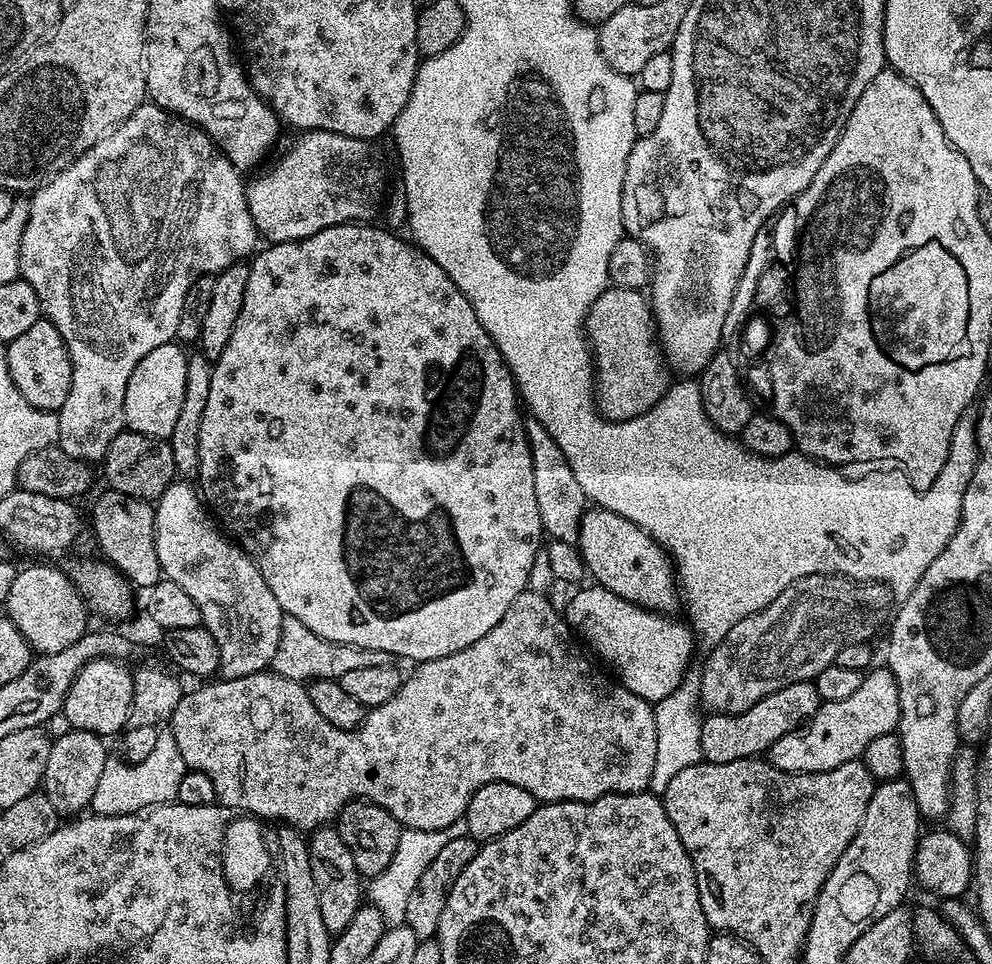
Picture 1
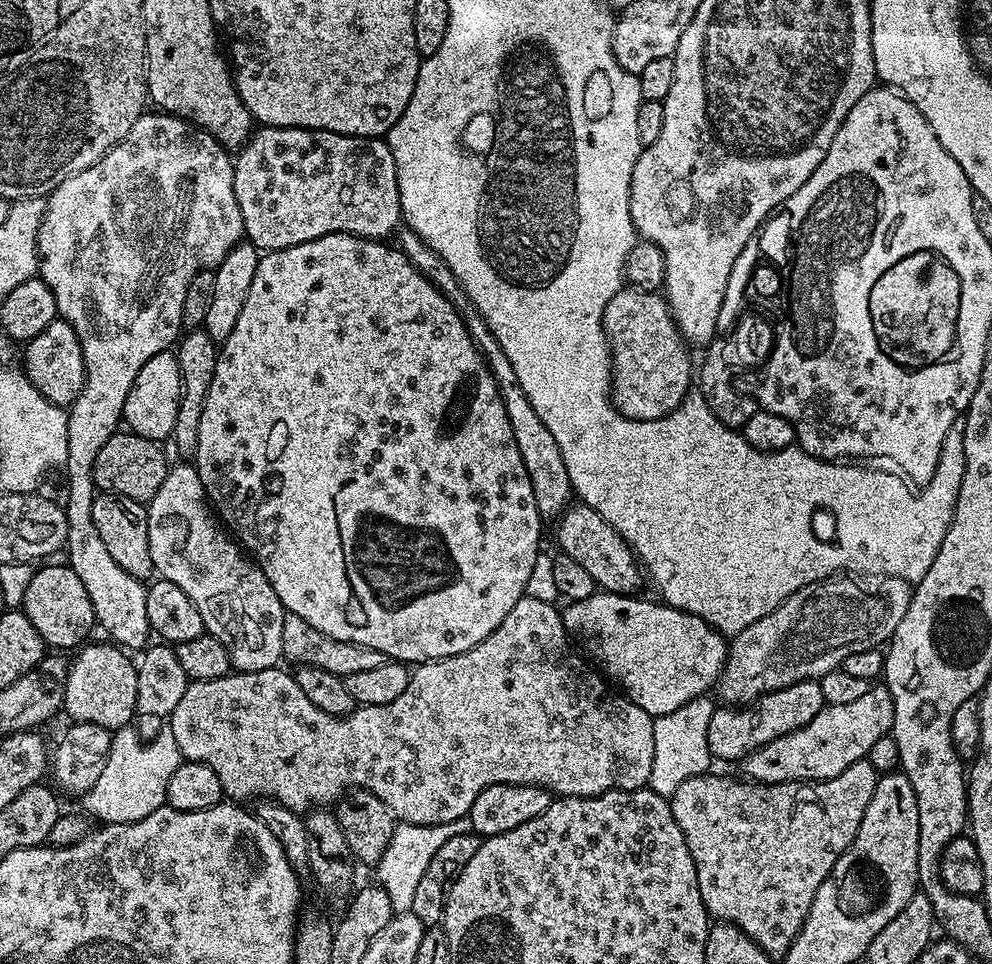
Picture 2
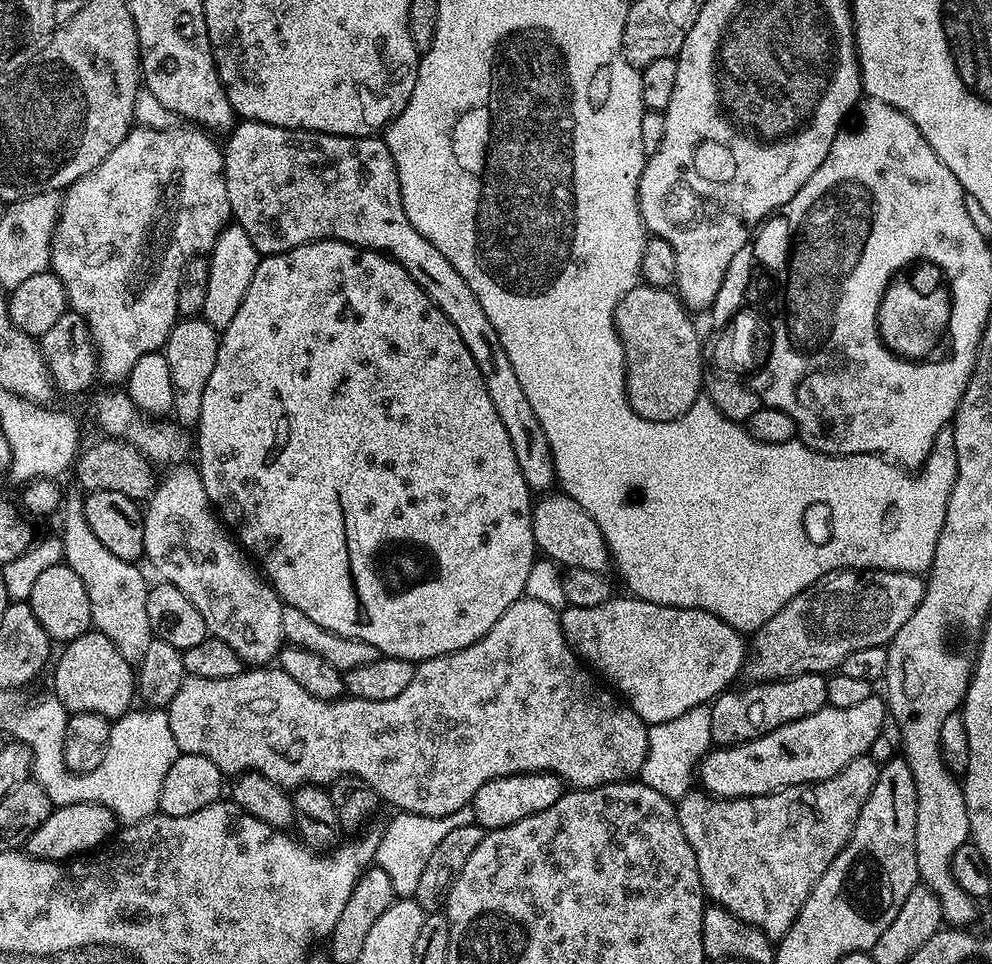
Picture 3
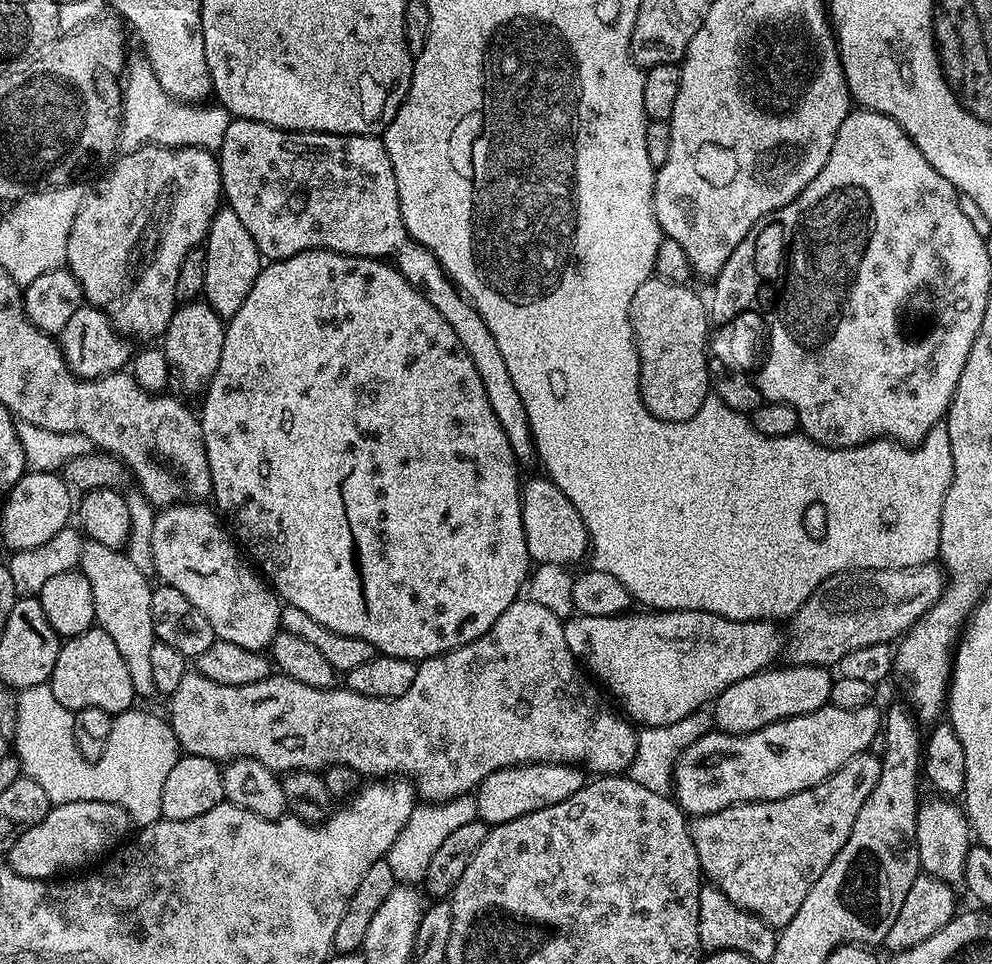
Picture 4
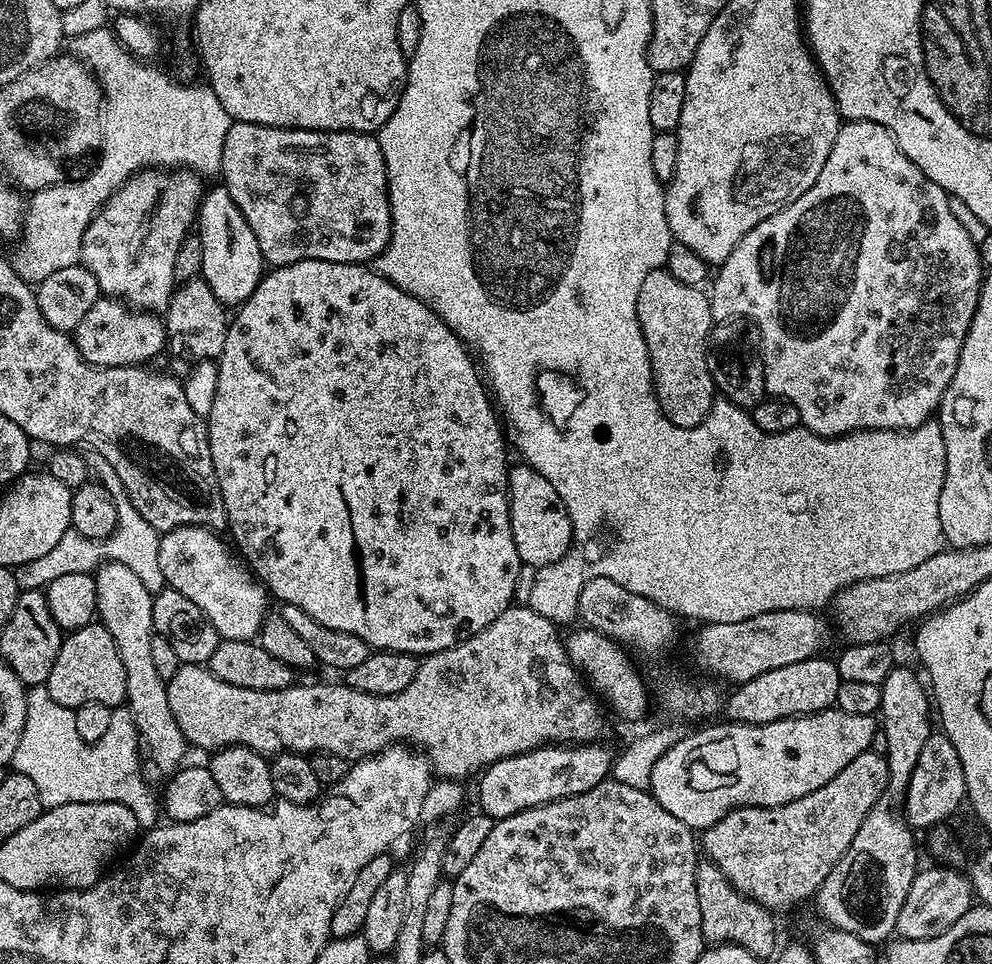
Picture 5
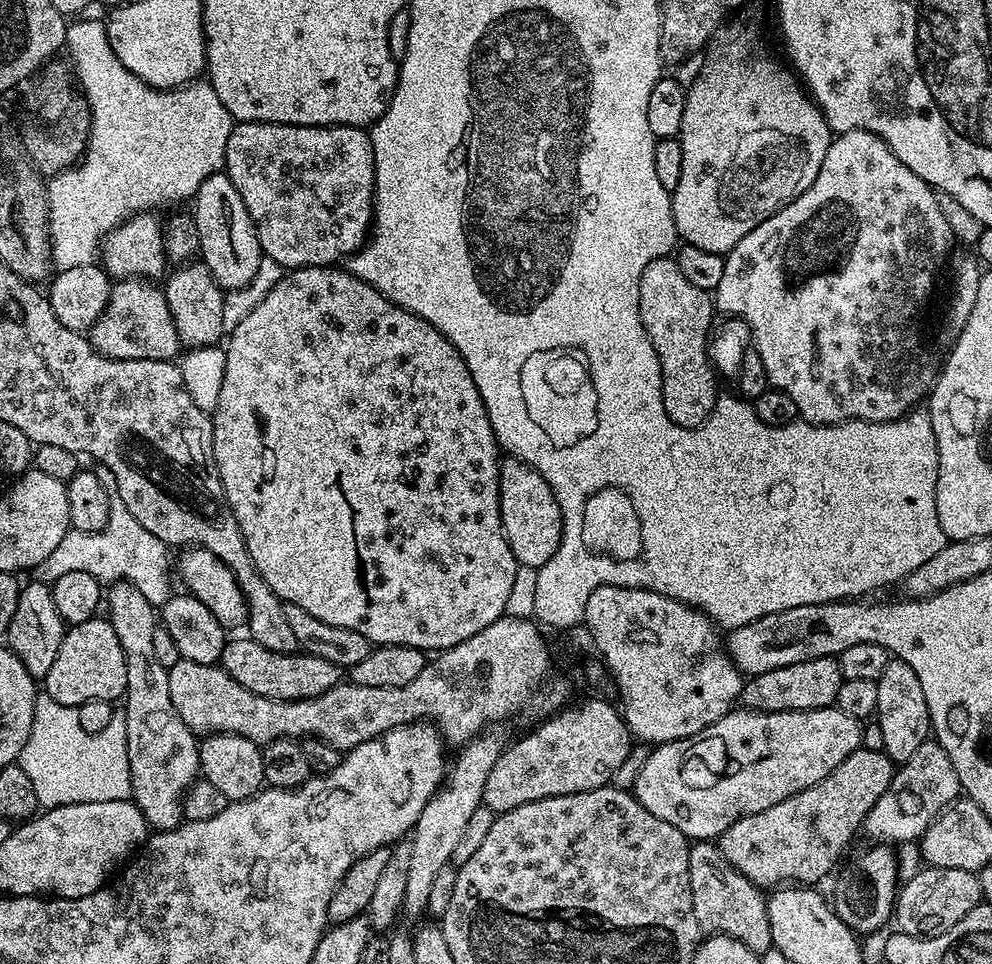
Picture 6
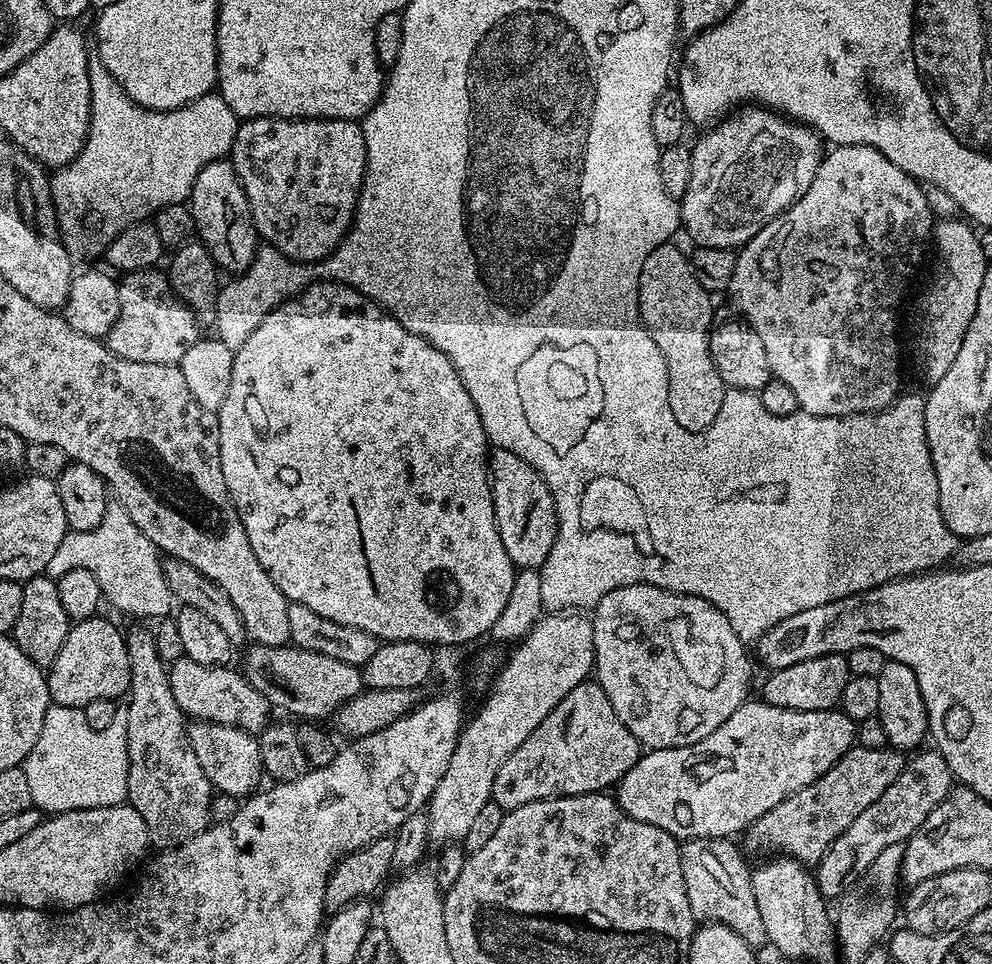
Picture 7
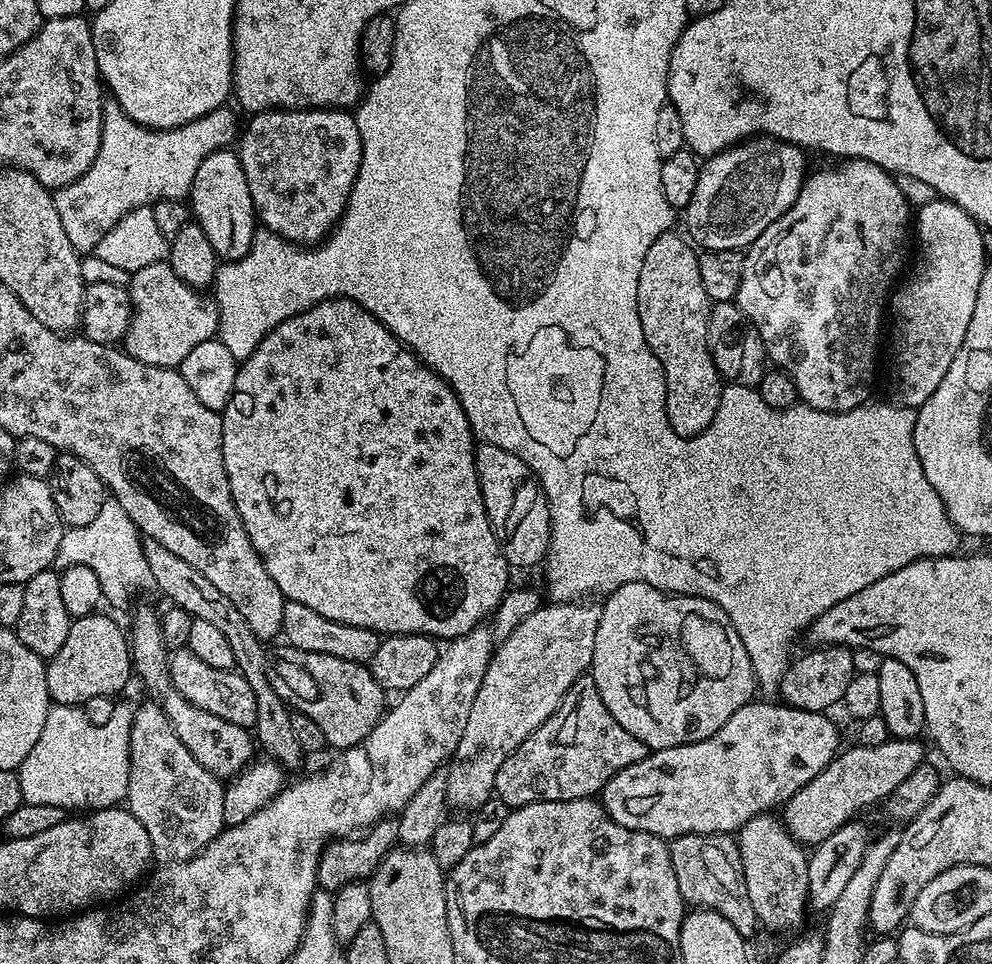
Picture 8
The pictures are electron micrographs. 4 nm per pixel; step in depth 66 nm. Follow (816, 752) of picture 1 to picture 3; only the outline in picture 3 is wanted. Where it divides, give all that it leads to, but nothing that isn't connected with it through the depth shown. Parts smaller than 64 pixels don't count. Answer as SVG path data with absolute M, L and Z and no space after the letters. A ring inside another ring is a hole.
M873 694L866 702L849 708L830 708L825 706L806 718L798 718L786 726L778 726L778 730L770 730L770 734L762 734L745 744L730 744L716 746L708 752L698 765L699 787L709 796L721 800L733 800L739 796L765 796L779 788L789 788L795 784L816 784L820 780L838 774L854 758L867 756L870 746L874 746L874 738L885 731L884 720L889 719L885 701L879 695Z

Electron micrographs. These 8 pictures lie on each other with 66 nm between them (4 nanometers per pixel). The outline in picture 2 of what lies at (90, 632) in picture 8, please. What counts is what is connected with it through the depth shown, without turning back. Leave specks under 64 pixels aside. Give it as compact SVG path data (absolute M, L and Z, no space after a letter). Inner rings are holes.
M111 642L92 643L85 643L75 653L77 656L71 657L64 687L63 711L69 712L76 722L90 722L94 726L113 730L127 728L136 716L138 698L138 678L133 657L128 657L131 655L125 649Z

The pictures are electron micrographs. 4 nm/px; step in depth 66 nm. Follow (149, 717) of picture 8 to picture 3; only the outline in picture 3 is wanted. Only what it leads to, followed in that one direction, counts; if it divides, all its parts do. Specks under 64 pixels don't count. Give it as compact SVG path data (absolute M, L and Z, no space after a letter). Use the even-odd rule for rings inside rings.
M80 490L75 491L69 496L67 493L62 500L64 521L60 524L58 535L64 546L63 563L68 564L70 570L74 570L74 574L78 574L78 578L82 578L82 586L86 586L86 598L90 598L92 628L106 634L106 638L110 638L110 642L114 642L114 646L118 646L118 654L122 654L122 658L126 658L129 664L139 665L140 659L146 654L146 650L154 638L150 630L150 618L146 618L146 594L150 587L149 581L144 581L143 574L136 569L137 565L133 561L117 558L115 554L110 554L110 550L106 550L106 546L102 546L102 542L98 542L94 530L90 530L90 522L86 522L85 493Z

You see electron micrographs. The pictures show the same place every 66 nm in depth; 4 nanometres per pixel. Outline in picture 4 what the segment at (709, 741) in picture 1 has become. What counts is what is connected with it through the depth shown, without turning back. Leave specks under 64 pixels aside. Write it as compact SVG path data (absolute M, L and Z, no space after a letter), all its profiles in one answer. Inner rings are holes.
M818 664L780 667L769 666L764 671L750 678L742 678L742 682L734 682L734 686L722 690L722 694L715 697L710 708L715 727L731 736L744 736L747 732L757 732L766 726L777 724L779 720L810 714L829 703L834 676L827 667Z

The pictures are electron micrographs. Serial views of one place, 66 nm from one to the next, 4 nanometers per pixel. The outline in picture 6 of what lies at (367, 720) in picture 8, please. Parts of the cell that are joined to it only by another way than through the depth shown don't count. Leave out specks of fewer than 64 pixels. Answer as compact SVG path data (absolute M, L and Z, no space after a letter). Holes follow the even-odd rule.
M251 638L229 639L218 664L238 686L246 686L246 690L254 690L254 694L262 694L262 698L275 700L309 700L342 680L342 670L334 662L326 662L326 658L296 652L278 654L278 650L266 650L266 646L258 646Z

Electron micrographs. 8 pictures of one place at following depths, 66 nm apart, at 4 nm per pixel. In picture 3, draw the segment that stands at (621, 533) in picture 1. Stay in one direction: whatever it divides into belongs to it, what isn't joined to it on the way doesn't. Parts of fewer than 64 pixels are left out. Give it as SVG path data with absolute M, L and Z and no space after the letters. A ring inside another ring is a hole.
M549 491L533 503L532 529L537 549L553 564L565 569L581 568L603 573L609 571L610 557L602 538L602 530L598 530L594 518L590 518L590 514L586 514L586 510L582 510L574 498L565 496L563 491Z

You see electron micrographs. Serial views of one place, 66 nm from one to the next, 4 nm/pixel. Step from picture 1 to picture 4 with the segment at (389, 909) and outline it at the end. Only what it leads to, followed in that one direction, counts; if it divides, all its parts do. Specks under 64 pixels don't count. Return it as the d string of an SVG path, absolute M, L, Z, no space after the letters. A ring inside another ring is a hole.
M472 794L450 798L440 804L417 803L406 826L402 826L398 838L394 838L394 846L390 846L386 857L390 870L394 870L394 878L397 882L419 885L430 866L430 858L434 858L438 846L442 846L446 834L450 834L450 830L458 830L458 826L466 826L466 822L474 819L477 819L476 798Z

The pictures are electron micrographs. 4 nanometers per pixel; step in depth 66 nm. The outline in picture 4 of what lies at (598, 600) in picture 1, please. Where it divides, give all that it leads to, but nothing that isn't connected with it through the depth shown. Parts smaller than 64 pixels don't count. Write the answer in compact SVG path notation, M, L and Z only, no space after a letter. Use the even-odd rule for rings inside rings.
M702 610L632 611L619 616L573 614L564 620L564 633L570 654L593 677L596 675L595 679L609 693L612 691L620 699L623 715L636 726L662 727L686 718L720 696L722 690L734 686L734 682L742 682L742 678L750 678L775 665L786 648L785 633L772 620L731 620Z

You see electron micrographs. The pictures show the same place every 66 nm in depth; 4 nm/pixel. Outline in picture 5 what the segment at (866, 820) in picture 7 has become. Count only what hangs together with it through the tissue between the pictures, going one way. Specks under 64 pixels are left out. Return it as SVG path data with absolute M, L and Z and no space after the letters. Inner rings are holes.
M933 730L930 738L918 753L918 766L914 766L914 774L910 774L908 789L904 792L902 815L913 830L930 830L943 823L947 816L952 816L966 800L966 778L962 774L962 758L958 758L958 750L954 750L954 742L942 730Z

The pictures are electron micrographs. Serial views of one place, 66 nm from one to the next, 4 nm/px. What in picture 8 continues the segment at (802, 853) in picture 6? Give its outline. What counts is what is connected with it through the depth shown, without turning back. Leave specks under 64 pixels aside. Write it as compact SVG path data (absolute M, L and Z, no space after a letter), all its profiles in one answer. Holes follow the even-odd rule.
M895 738L882 742L882 746L845 747L828 767L816 775L802 790L782 805L782 819L793 838L805 846L821 844L834 830L844 824L855 821L863 808L871 804L887 801L914 770L925 763L924 748L919 739L897 740Z

